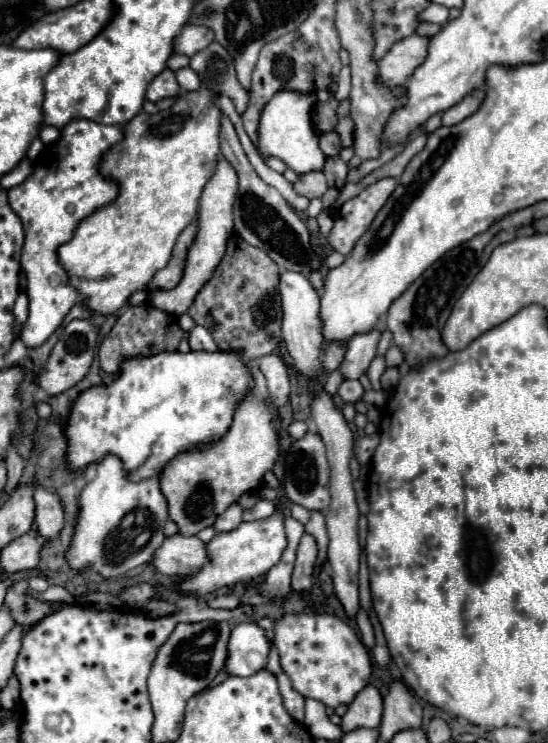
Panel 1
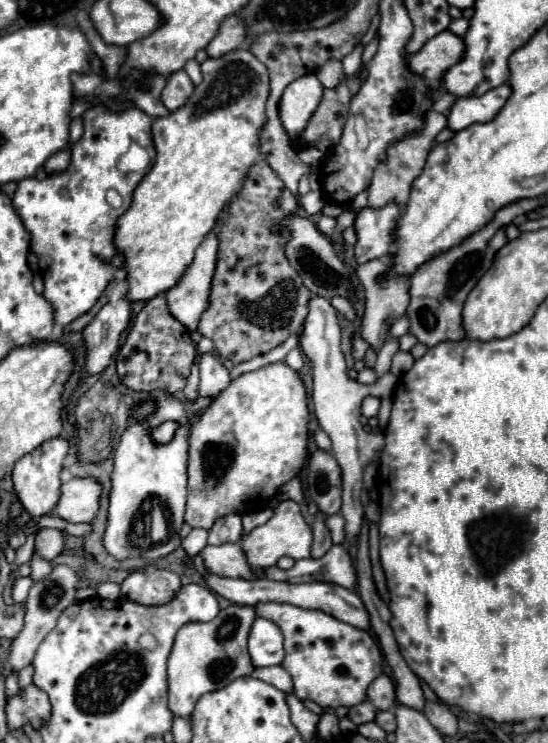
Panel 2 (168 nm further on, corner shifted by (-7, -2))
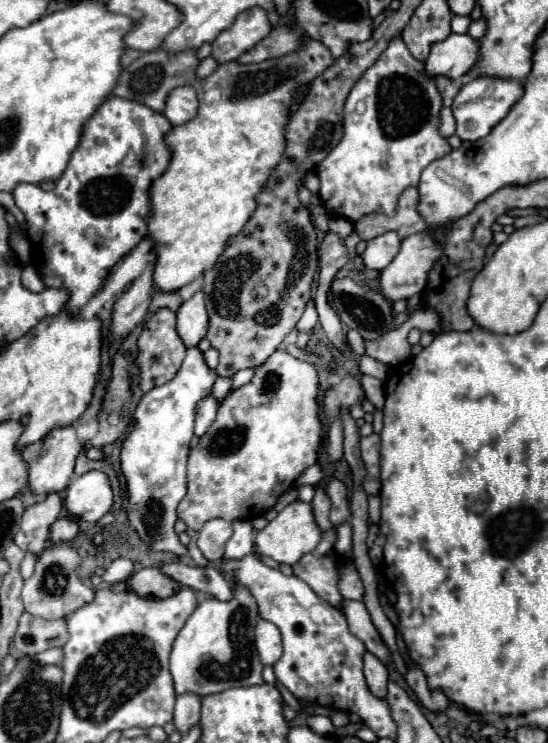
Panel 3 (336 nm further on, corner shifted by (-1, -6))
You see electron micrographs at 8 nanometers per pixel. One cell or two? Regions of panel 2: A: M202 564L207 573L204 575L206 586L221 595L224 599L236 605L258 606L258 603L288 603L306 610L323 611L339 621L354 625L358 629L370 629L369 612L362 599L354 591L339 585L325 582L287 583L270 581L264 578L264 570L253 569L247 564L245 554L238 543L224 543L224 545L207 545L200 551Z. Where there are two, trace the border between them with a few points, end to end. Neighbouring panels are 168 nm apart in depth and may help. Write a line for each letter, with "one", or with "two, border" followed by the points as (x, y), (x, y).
A: two, border (207, 573), (229, 577), (241, 576), (248, 579), (262, 577)

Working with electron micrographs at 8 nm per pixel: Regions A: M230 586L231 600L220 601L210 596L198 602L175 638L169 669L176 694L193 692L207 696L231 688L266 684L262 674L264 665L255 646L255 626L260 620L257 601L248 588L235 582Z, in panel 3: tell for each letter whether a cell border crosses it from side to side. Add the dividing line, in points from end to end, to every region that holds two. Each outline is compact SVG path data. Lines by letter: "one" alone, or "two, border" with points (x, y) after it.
A: one

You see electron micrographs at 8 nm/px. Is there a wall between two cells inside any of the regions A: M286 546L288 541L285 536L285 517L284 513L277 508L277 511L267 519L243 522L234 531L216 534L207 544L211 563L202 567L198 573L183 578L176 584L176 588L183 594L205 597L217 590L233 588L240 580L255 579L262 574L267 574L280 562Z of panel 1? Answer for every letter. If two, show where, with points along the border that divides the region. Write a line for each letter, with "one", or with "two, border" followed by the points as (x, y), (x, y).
A: one

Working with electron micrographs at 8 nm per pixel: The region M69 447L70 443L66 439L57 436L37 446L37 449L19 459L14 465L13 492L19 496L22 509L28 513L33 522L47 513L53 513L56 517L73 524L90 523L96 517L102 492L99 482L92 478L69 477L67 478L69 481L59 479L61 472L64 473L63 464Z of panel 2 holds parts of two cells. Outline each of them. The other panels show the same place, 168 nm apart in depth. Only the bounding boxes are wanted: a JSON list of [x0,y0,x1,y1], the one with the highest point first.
[[12,436,70,522],[53,478,101,524]]

